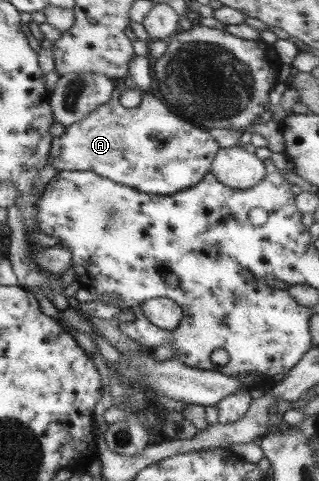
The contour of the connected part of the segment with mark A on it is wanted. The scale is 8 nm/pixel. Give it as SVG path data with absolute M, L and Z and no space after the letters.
M118 83L105 104L97 106L85 119L66 126L60 136L53 136L49 147L49 166L57 168L57 171L91 171L137 192L157 196L168 196L195 186L209 172L213 157L220 148L217 142L205 129L172 113L164 102L151 93L141 91L137 106L123 107L119 104L119 96L124 89Z

